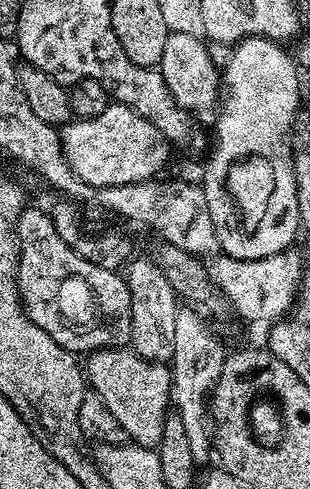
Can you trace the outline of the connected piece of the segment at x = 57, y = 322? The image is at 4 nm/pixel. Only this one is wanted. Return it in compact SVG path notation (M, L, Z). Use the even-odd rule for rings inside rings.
M25 208L18 219L16 238L20 241L20 270L16 280L20 288L20 301L28 312L28 318L42 327L42 331L46 331L54 343L69 349L71 353L88 355L98 349L118 349L131 342L132 296L127 280L119 272L98 267L90 263L90 259L82 259L82 255L78 255L78 251L74 251L74 247L70 247L62 235L58 235L51 216L45 210L43 213L40 209Z

